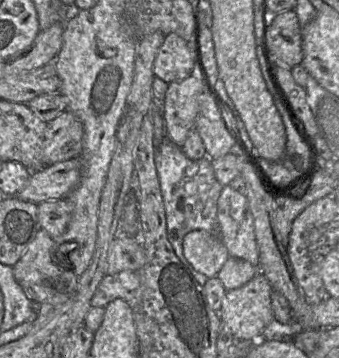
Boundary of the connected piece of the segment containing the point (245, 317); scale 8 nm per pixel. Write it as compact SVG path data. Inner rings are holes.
M260 271L243 286L226 290L218 314L222 325L236 340L261 340L264 329L274 319L271 290L268 280Z

